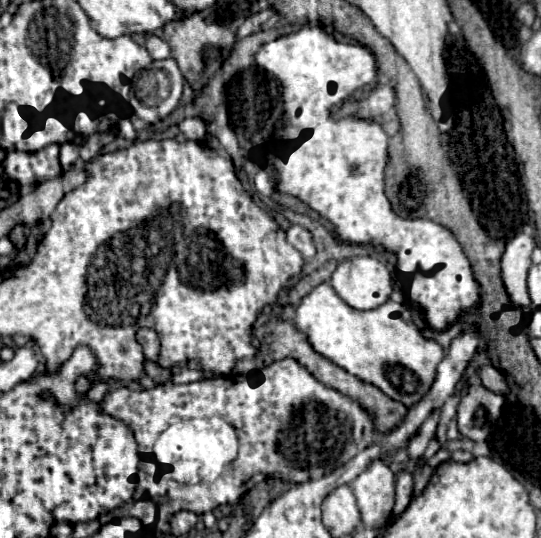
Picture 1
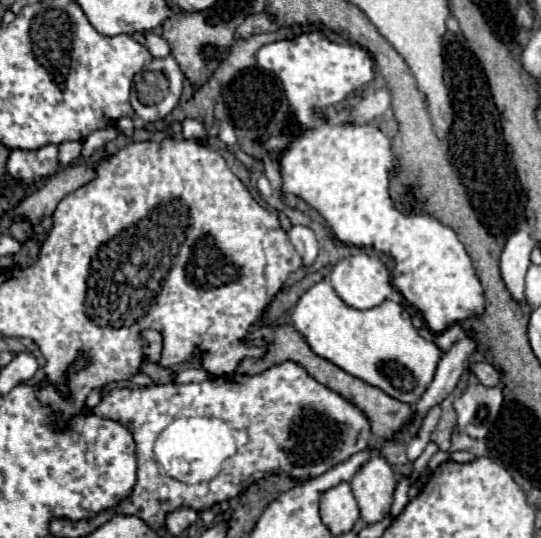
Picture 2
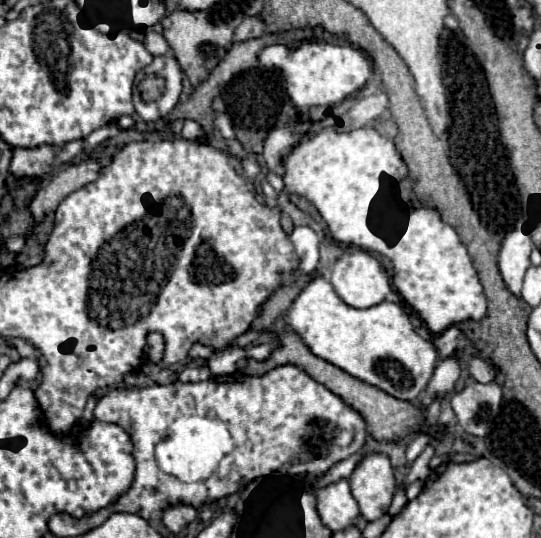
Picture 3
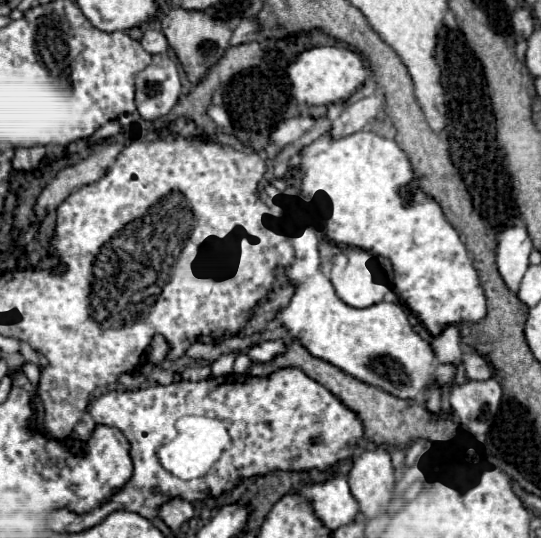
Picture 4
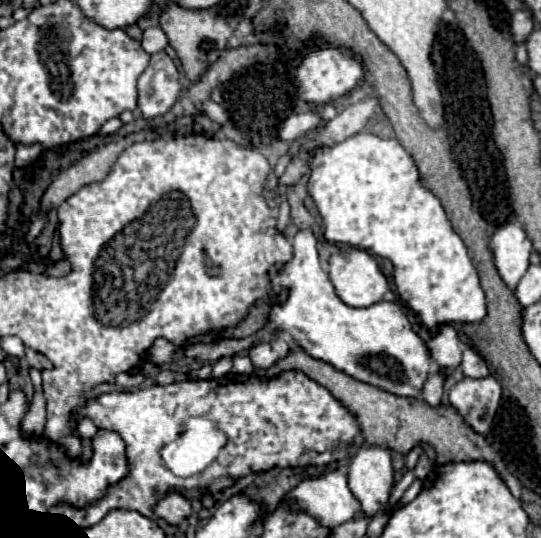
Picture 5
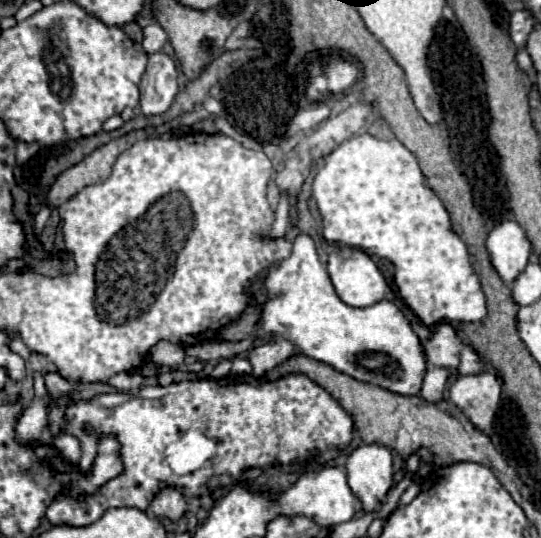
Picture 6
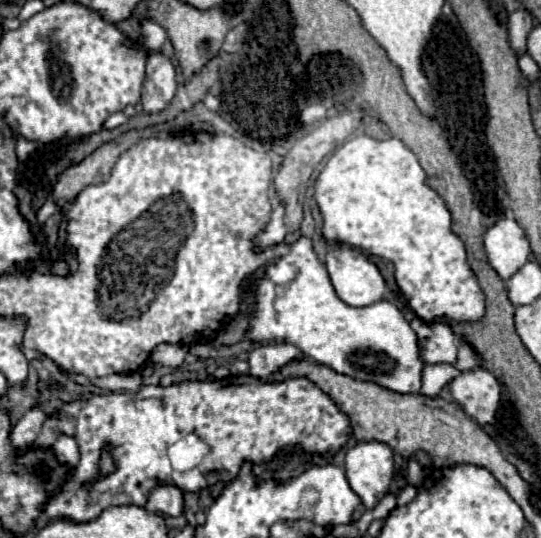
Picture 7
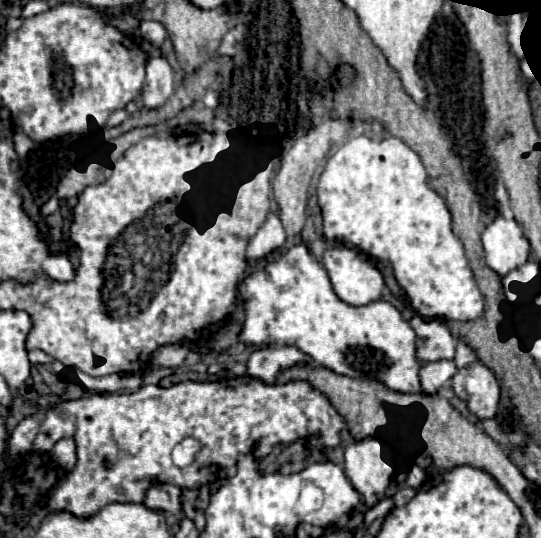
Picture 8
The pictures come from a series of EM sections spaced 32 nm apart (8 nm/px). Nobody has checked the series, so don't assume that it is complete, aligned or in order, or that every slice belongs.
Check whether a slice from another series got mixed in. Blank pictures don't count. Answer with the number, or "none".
none

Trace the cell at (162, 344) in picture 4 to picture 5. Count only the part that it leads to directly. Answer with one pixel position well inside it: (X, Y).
(162, 351)

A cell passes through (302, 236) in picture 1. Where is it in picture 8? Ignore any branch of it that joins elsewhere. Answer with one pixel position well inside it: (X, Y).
(292, 302)

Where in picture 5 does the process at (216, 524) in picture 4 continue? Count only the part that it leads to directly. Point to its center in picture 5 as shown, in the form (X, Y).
(237, 518)

